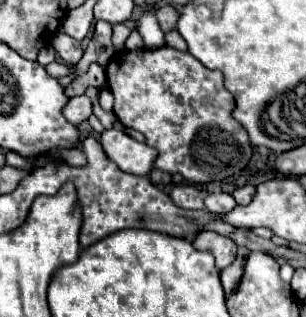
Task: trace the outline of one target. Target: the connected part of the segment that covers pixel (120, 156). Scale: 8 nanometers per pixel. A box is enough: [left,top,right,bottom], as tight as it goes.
[99,130,157,176]

